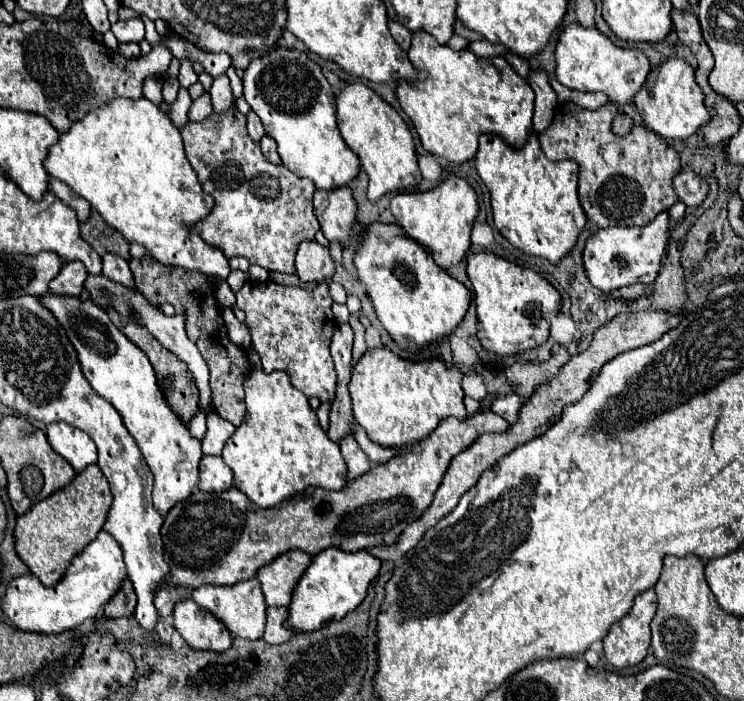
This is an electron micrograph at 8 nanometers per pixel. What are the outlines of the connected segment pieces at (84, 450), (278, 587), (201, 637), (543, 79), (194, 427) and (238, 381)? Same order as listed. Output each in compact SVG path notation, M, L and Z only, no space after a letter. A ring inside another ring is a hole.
M64 421L50 423L46 427L46 435L48 435L48 443L52 445L52 449L60 453L68 463L72 463L76 473L96 463L98 459L96 445L92 443L90 435L80 431L78 427L72 427Z
M292 549L274 559L270 565L264 565L256 577L262 583L266 603L288 605L292 601L292 587L296 587L296 581L300 581L300 575L304 575L310 561L312 557L308 553Z
M194 599L176 603L174 627L192 649L212 649L220 653L228 651L232 645L232 633L224 629L216 615L204 611L202 607L196 607Z
M532 71L530 85L532 85L534 93L536 93L532 123L534 123L534 131L542 133L552 123L554 109L556 109L556 93L550 87L548 75L544 71Z
M198 405L196 415L194 415L194 419L190 421L188 427L190 427L190 431L194 431L196 439L202 439L204 437L204 431L206 431L206 415L204 415L204 411L202 411L200 405Z
M152 257L142 259L130 259L130 271L134 275L134 285L140 287L140 291L146 295L146 299L162 307L166 301L174 305L176 313L184 311L186 317L186 331L188 337L200 347L200 353L210 369L210 387L212 387L212 409L228 419L232 425L240 425L246 413L244 407L244 379L252 371L252 363L248 361L248 353L230 341L228 331L224 327L224 319L218 307L218 301L214 297L214 281L206 275L200 275L198 271L184 271L182 267L166 269L164 265L156 263Z

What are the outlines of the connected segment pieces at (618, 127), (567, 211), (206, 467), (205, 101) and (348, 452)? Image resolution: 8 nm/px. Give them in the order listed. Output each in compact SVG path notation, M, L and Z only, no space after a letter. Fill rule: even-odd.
M620 113L620 115L616 117L614 125L612 125L612 131L614 131L616 135L626 135L626 133L630 131L630 127L632 127L632 119L630 119L626 113Z
M536 133L530 135L528 143L522 149L512 149L502 143L496 135L482 135L480 147L474 157L476 171L486 183L490 197L492 197L492 211L494 211L494 225L498 231L520 251L528 255L536 255L548 259L552 265L558 265L576 245L578 235L586 227L586 215L578 201L578 165L572 161L548 161L540 149Z
M204 455L200 461L200 481L198 489L216 493L232 487L232 469L224 463L220 455Z
M204 93L202 97L194 99L190 111L188 111L188 119L190 121L204 121L208 115L212 113L212 105L210 105L210 95Z
M354 431L348 433L342 441L340 441L340 449L342 449L342 455L348 463L348 479L356 479L360 475L364 475L366 471L370 471L372 463L368 459L368 455L360 449L356 437L354 437Z

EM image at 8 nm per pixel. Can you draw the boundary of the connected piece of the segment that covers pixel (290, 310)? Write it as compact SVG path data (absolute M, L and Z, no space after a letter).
M248 279L236 293L236 303L246 313L246 323L252 331L252 347L258 351L266 373L286 371L306 397L318 397L320 401L334 399L336 369L330 355L330 339L336 319L330 311L332 297L326 281L318 283L314 291L306 291L300 287L284 287L274 281L260 283Z

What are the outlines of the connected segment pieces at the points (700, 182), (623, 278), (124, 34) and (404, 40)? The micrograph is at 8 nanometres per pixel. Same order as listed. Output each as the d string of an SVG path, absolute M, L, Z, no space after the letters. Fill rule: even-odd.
M680 171L674 179L674 189L676 189L680 201L684 201L688 207L700 205L708 195L706 179L696 175L694 171Z
M664 211L644 227L608 227L598 229L584 247L584 269L594 287L616 291L634 283L652 283L658 277L662 257L670 241L670 215Z
M140 19L118 21L112 25L112 33L120 43L140 43L144 39L144 23Z
M390 21L388 27L390 27L390 33L392 33L394 41L396 41L404 51L408 51L408 47L410 47L410 43L412 43L412 33L410 33L404 25L400 25L400 23L396 23L396 21Z

